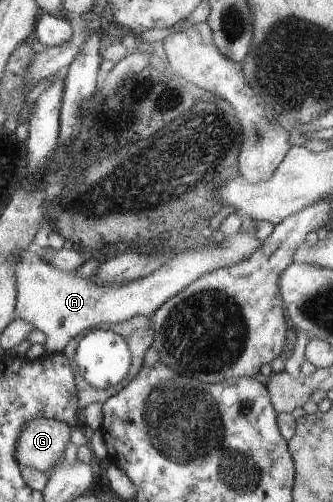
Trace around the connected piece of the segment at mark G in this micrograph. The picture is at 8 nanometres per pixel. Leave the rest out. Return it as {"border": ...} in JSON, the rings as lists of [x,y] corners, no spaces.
{"border":[[[34,418],[26,423],[17,442],[21,467],[49,473],[63,461],[72,431],[67,423],[53,418]]]}

